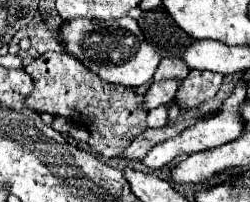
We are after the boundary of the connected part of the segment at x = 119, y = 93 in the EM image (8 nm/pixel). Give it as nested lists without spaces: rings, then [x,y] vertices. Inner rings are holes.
[[[47,51],[31,61],[25,71],[35,83],[35,89],[25,99],[27,107],[37,113],[47,111],[55,117],[63,115],[71,121],[83,123],[91,133],[89,145],[101,157],[121,155],[131,141],[147,129],[147,111],[141,107],[143,95],[135,95],[131,87],[127,89],[123,85],[107,85],[107,81],[99,81],[91,69],[65,51]]]

